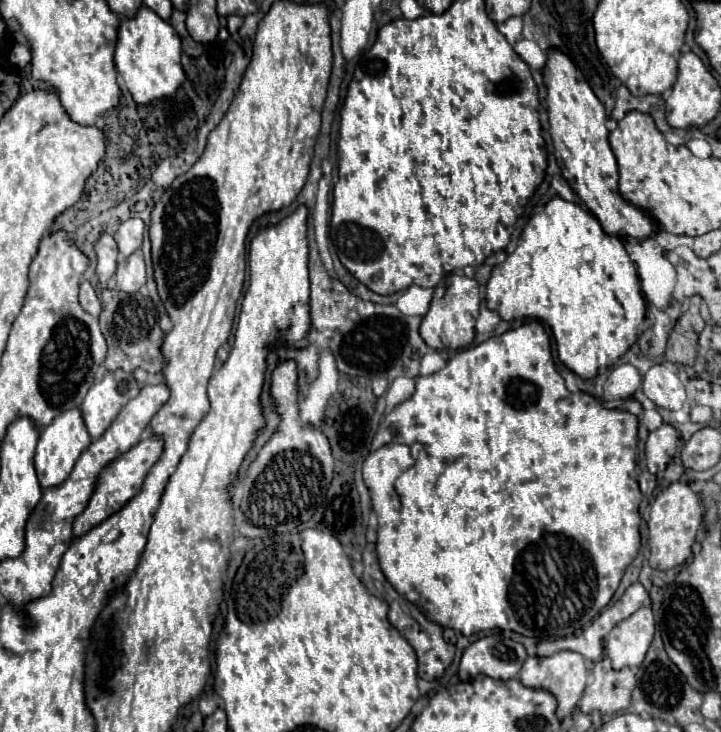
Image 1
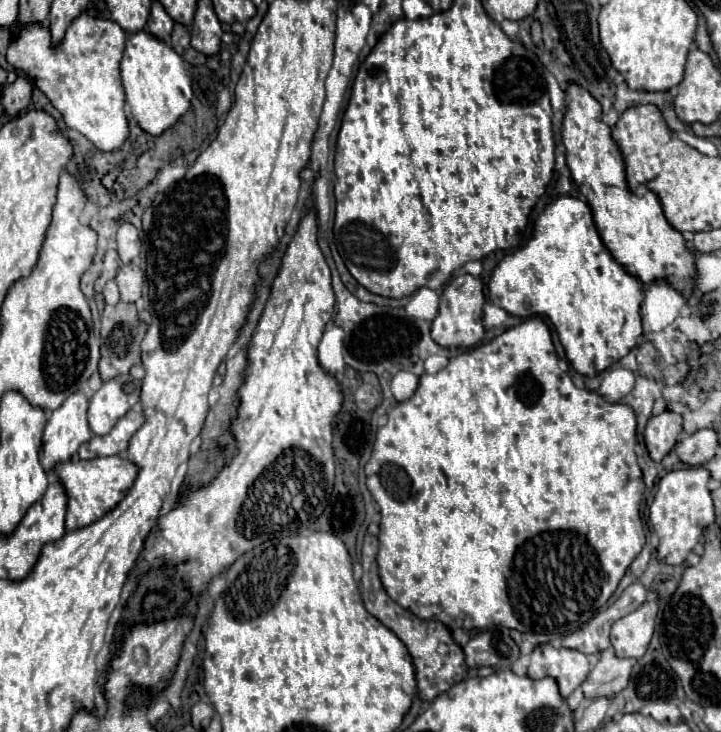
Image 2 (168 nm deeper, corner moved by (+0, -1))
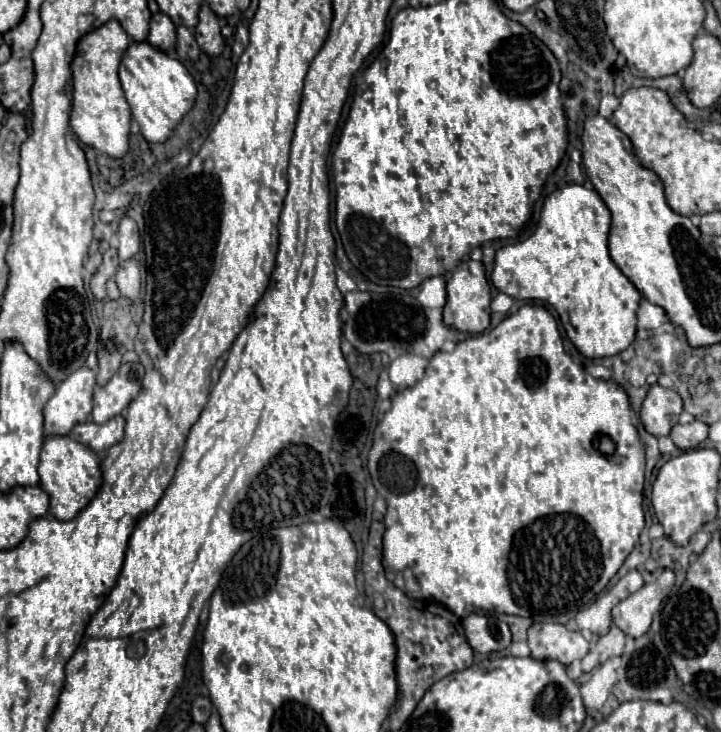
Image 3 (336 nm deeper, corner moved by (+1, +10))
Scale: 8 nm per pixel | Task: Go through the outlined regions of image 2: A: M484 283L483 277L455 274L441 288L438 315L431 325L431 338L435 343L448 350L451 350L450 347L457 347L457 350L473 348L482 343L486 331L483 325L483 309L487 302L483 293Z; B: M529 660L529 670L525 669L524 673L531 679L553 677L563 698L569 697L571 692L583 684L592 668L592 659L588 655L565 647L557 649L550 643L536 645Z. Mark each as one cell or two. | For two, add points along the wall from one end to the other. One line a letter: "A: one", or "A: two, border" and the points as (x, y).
A: one
B: one

